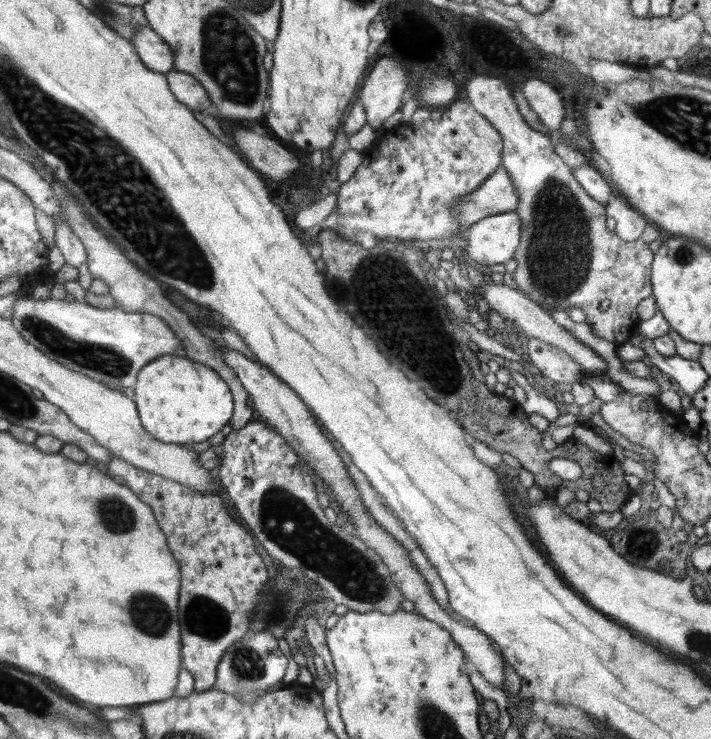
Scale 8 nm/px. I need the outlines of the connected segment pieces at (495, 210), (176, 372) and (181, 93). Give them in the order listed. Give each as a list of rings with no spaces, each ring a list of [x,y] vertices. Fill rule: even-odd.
[[[500,165],[472,193],[466,193],[466,196],[454,201],[454,220],[458,222],[458,230],[465,232],[469,226],[484,217],[515,211],[516,205],[518,190],[510,180],[506,168]]]
[[[162,355],[143,366],[134,388],[134,402],[142,426],[158,440],[191,446],[204,442],[233,416],[233,396],[228,383],[216,371],[188,357]]]
[[[174,69],[166,74],[166,80],[178,102],[185,104],[193,112],[203,112],[208,106],[212,106],[206,88],[192,75]]]

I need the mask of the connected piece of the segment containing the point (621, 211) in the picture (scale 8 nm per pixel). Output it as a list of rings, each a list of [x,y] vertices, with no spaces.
[[[615,192],[610,196],[608,206],[605,206],[605,213],[608,217],[616,220],[616,228],[613,230],[623,241],[635,241],[641,238],[647,219],[622,197],[618,198]]]

